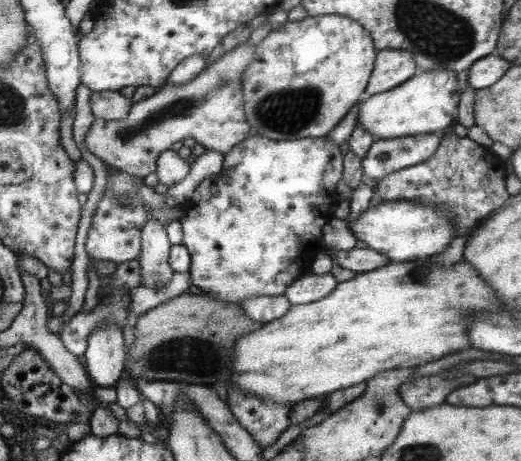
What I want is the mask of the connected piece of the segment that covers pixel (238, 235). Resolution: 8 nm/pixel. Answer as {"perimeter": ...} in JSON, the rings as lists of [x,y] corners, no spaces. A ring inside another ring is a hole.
{"perimeter":[[[253,134],[251,137],[239,142],[237,146],[224,154],[224,161],[219,173],[204,179],[204,186],[196,189],[191,194],[191,207],[185,209],[181,214],[179,223],[181,224],[181,245],[189,252],[190,265],[188,269],[190,283],[195,285],[201,294],[211,296],[211,298],[225,303],[241,303],[243,298],[251,297],[255,294],[264,296],[279,296],[286,293],[287,286],[291,285],[303,271],[309,268],[311,257],[317,252],[321,252],[319,241],[321,241],[321,227],[329,221],[329,207],[337,205],[337,181],[341,179],[341,155],[339,149],[333,147],[331,139],[327,137],[313,137],[303,139],[272,140],[261,135]]]}

